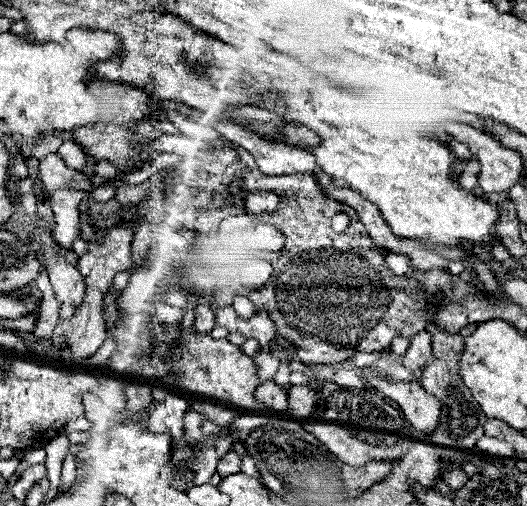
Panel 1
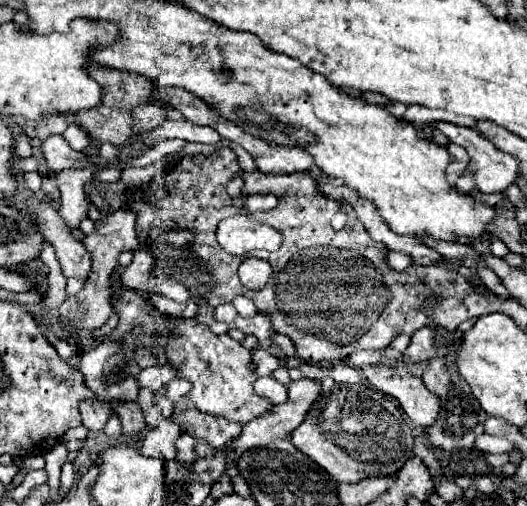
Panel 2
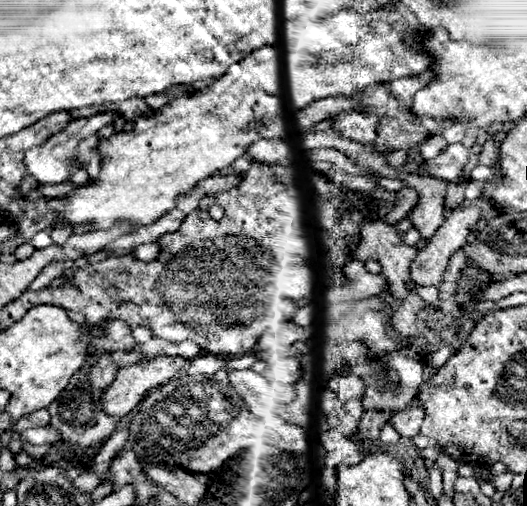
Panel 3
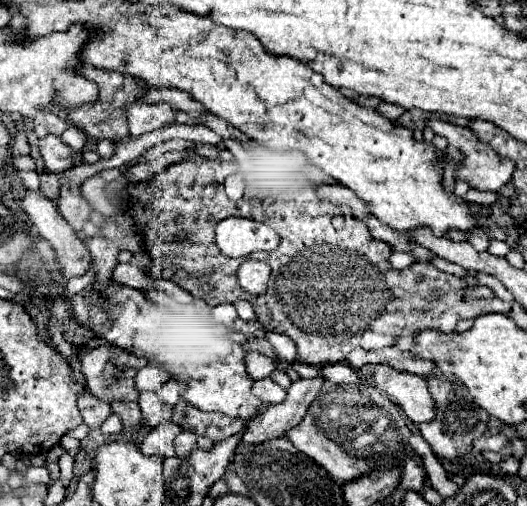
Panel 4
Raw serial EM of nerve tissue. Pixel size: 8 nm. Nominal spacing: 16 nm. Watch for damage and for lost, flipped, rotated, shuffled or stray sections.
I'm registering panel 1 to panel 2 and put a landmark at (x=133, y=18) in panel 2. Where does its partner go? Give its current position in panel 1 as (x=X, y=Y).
(x=129, y=30)

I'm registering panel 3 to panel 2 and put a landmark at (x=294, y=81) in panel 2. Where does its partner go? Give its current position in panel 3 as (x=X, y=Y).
(x=257, y=72)

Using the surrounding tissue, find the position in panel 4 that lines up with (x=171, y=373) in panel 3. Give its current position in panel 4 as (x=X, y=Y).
(x=374, y=382)

